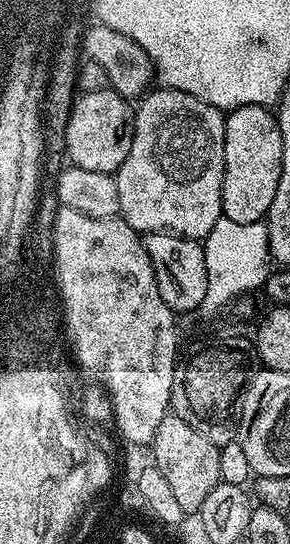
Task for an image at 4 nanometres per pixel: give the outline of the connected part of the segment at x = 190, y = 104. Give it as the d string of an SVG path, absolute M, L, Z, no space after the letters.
M156 87L145 93L143 97L139 98L138 104L134 109L130 155L126 155L122 167L114 175L116 182L118 183L118 203L120 204L119 216L123 217L124 222L126 222L131 229L135 229L136 232L141 235L147 235L150 233L176 233L180 237L191 237L193 239L202 239L206 235L210 235L210 227L214 227L214 223L218 223L218 219L222 216L224 118L225 114L221 112L221 110L215 109L210 103L202 103L202 99L198 99L194 95L183 93L177 89Z

